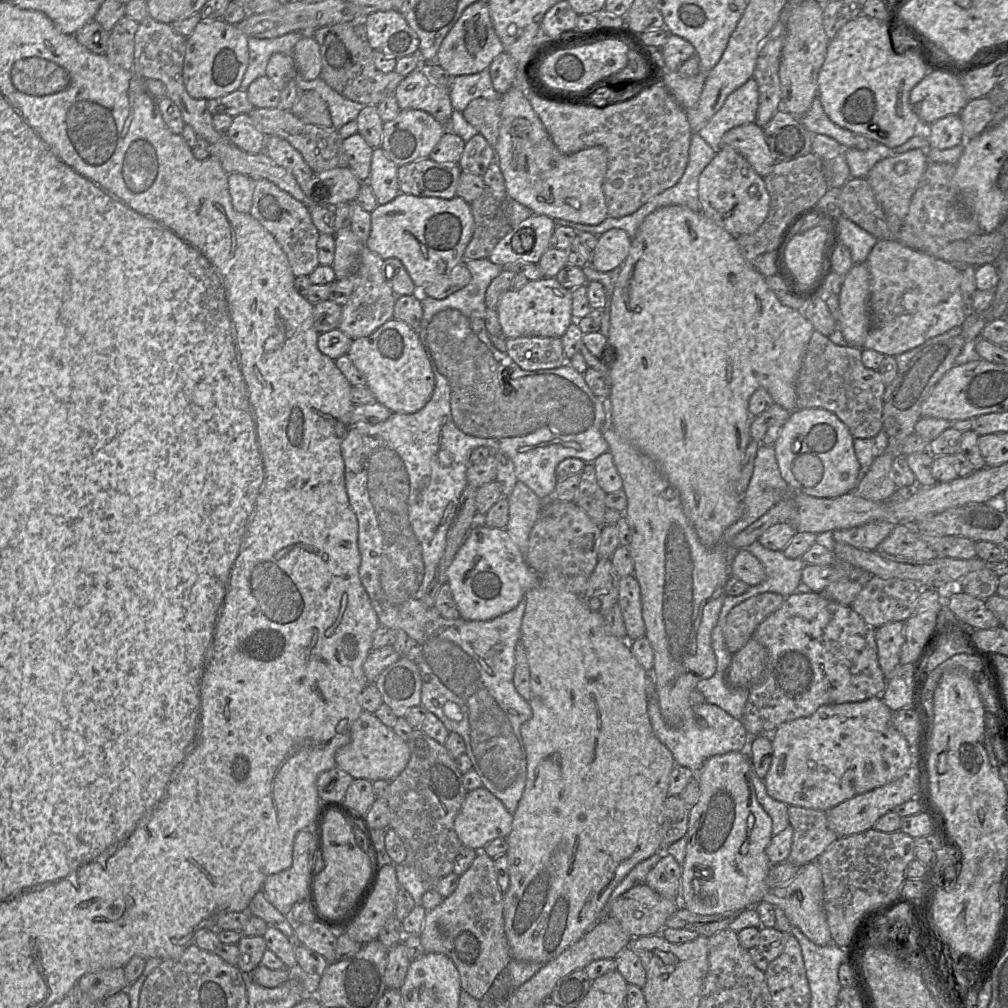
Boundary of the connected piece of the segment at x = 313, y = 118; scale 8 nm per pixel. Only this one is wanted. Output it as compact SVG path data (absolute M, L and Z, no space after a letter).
M315 91L300 92L290 111L302 121L322 128L331 128L327 103Z

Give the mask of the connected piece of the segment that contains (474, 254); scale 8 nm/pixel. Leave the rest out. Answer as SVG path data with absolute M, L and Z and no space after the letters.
M486 186L482 195L470 203L475 228L464 252L464 263L488 259L497 243L512 229L505 215L506 197L506 191Z

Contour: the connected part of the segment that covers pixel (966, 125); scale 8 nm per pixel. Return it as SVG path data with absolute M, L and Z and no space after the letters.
M987 97L969 100L959 113L964 140L970 140L983 132L997 111L998 108Z

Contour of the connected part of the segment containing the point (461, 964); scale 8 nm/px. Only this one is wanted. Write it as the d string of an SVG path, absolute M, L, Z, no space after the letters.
M483 851L478 852L468 870L459 876L456 890L440 905L426 912L420 932L425 953L441 953L449 957L459 972L461 989L482 1003L492 997L492 986L497 976L512 960L504 929L503 895L498 885L494 859Z

